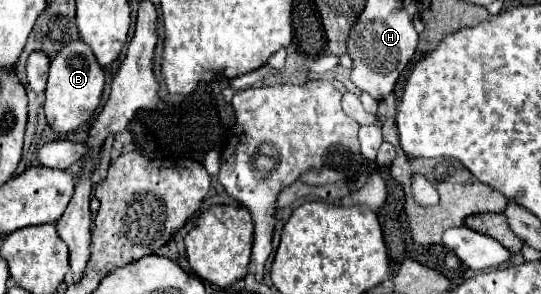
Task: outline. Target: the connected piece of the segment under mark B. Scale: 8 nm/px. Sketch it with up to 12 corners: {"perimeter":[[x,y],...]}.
{"perimeter":[[82,40],[50,64],[44,114],[56,134],[100,106],[104,70]]}

